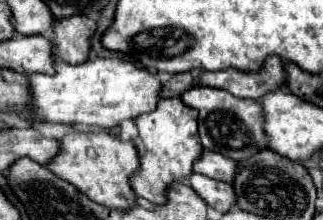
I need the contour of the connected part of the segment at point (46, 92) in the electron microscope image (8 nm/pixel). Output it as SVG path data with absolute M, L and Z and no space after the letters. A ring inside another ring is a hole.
M90 59L82 65L68 65L56 61L56 75L38 75L32 73L30 77L30 91L32 91L32 111L40 121L46 123L66 123L66 125L100 125L100 127L118 127L126 119L136 119L142 113L150 113L156 109L160 101L162 81L158 73L150 73L144 67L136 67L130 61L100 61Z

